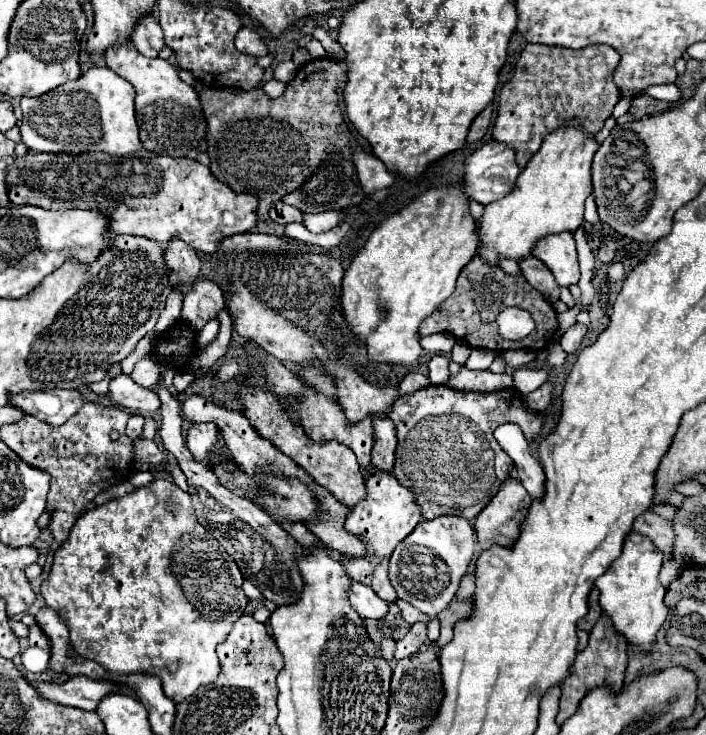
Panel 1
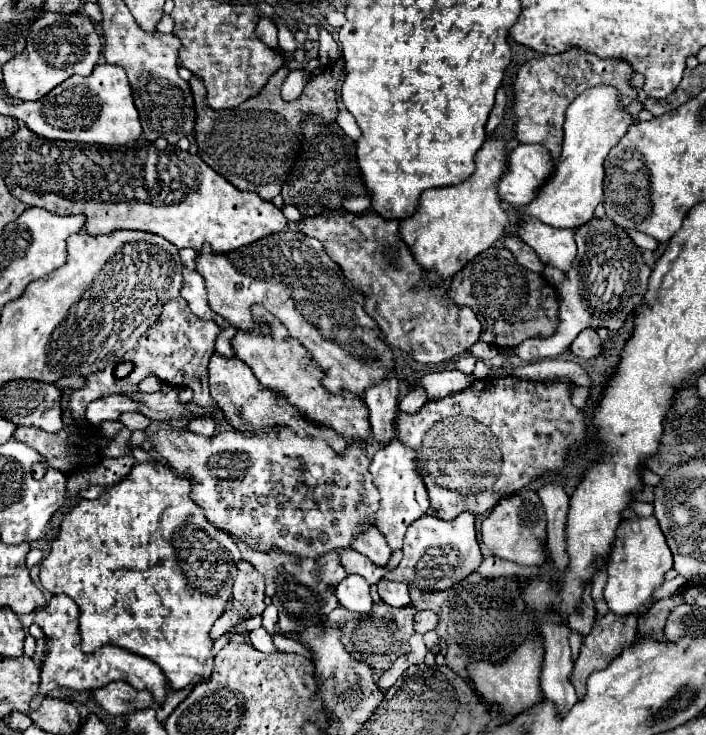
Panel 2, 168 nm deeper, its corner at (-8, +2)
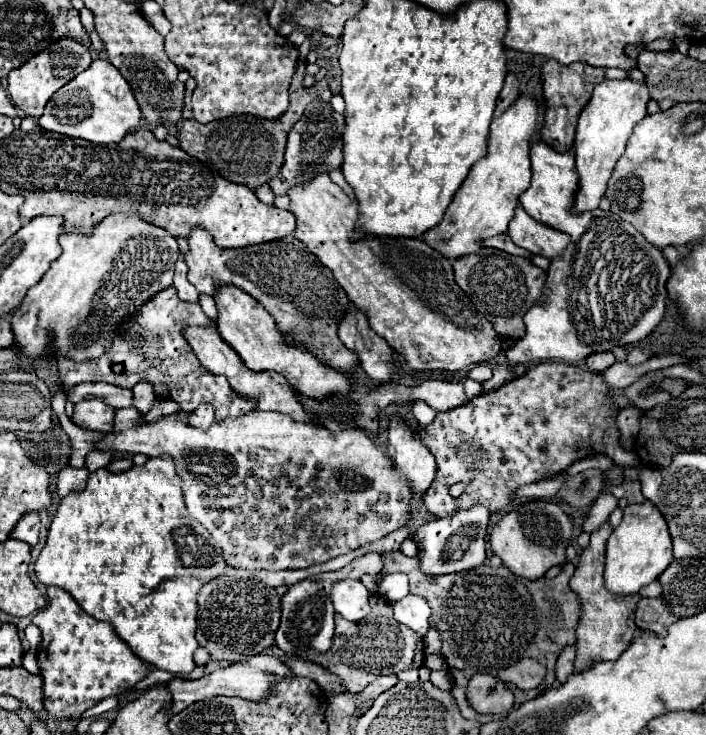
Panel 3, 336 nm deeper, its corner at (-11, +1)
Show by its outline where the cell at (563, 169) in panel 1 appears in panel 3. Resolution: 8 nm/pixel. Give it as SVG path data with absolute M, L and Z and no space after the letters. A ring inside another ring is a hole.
M613 79L595 85L593 97L579 115L575 135L575 161L579 171L579 191L575 195L575 211L591 211L599 207L599 199L605 195L607 181L615 169L615 163L625 151L625 143L631 137L633 127L647 115L647 103L651 101L645 83L633 79Z

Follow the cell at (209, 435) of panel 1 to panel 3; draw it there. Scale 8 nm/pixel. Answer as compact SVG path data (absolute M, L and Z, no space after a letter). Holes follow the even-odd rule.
M209 403L199 405L191 415L189 415L189 425L199 427L199 429L209 429L209 425L215 421L213 417L213 407Z

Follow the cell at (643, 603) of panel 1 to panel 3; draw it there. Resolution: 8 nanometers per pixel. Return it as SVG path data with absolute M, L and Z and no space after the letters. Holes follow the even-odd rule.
M651 501L627 505L621 523L613 529L607 541L607 561L605 561L607 589L611 589L611 593L639 593L639 589L655 581L671 561L673 561L673 545L661 511Z

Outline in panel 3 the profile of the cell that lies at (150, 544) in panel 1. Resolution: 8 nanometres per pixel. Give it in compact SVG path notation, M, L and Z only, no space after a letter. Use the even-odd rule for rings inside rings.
M163 455L163 457L155 457L155 459L147 459L145 465L137 467L133 465L131 469L123 471L123 473L111 473L107 467L97 469L95 473L91 473L87 477L87 485L81 491L71 491L69 495L65 495L57 507L57 513L51 521L49 533L47 533L47 543L39 553L39 559L35 561L35 575L41 583L45 585L55 585L65 589L67 593L73 595L73 599L97 621L109 621L117 635L131 647L131 651L145 663L169 671L169 673L179 673L179 675L189 675L195 669L195 661L193 661L193 653L199 647L195 641L195 605L197 605L197 591L201 589L201 581L205 579L215 579L221 571L225 571L227 565L223 565L223 557L219 557L219 549L215 549L211 545L211 535L207 533L207 529L203 529L203 525L199 525L199 521L195 521L189 513L187 507L183 503L183 493L181 493L181 481L175 473L173 461L171 457Z

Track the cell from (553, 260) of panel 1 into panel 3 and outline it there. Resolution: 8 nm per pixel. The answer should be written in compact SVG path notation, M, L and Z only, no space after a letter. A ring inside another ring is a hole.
M521 207L515 209L515 217L509 223L507 235L515 245L527 249L533 255L543 255L547 259L559 255L569 243L569 237L565 233L553 231L547 225L539 225Z

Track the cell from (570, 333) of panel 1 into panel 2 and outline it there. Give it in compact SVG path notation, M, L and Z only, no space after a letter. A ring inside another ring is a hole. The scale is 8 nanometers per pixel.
M594 328L582 330L582 332L574 338L574 342L570 344L570 350L574 352L574 356L584 358L584 360L590 360L590 358L598 356L598 354L600 354L600 338L598 338L596 330L594 330Z

